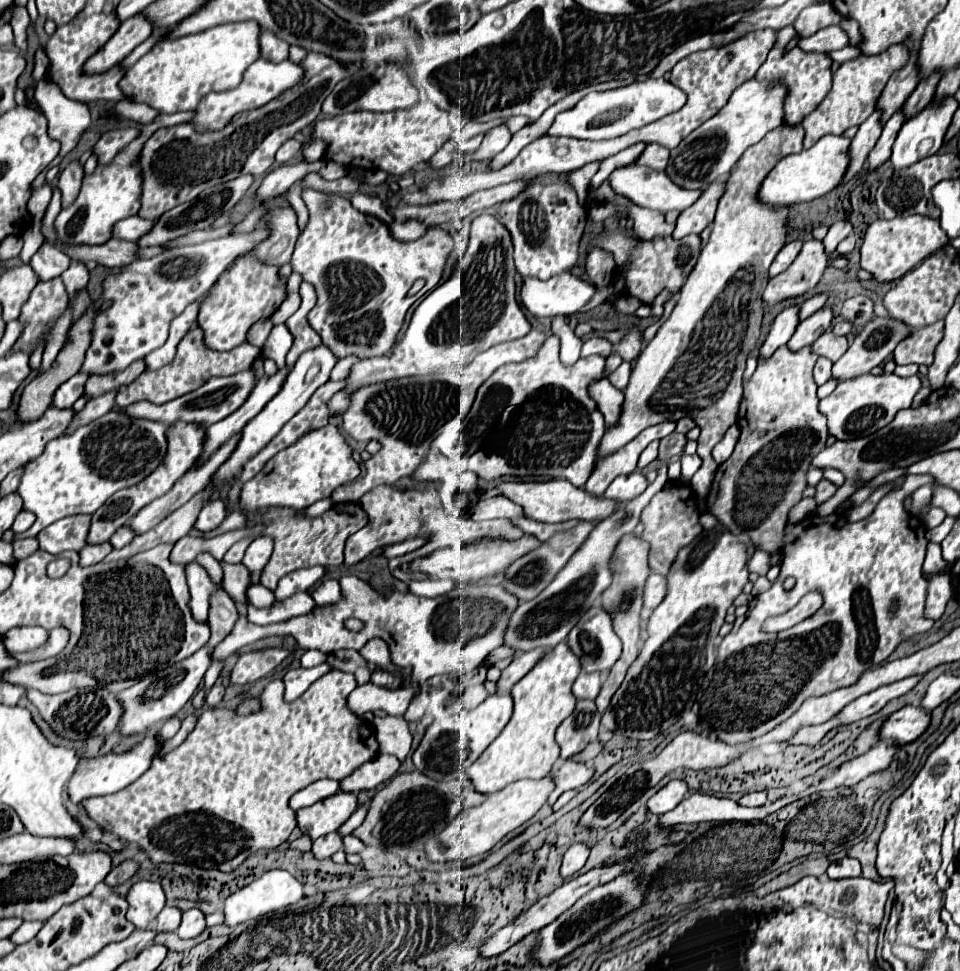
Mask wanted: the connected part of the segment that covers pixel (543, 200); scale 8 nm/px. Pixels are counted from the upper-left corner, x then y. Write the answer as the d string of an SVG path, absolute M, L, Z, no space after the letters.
M530 183L514 199L506 201L498 209L498 217L506 223L506 229L514 239L514 261L522 277L550 279L578 265L580 259L580 239L586 225L586 211L580 207L574 191L566 189L562 183L540 185Z

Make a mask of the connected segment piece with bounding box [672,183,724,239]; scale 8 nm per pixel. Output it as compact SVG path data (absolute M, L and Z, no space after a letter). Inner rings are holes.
M712 183L692 207L680 213L672 233L674 239L682 239L690 233L702 233L712 223L718 199L722 197L722 187L724 183Z

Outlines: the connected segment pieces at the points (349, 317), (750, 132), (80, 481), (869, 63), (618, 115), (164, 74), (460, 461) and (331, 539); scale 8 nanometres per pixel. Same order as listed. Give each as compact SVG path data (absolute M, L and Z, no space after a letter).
M312 189L302 191L302 199L308 207L308 223L296 241L296 251L292 255L292 269L302 275L302 279L314 285L318 301L310 311L310 325L322 337L322 343L338 357L382 357L394 347L398 333L404 325L404 317L414 301L432 291L452 249L452 237L440 227L430 227L420 239L412 243L400 243L392 237L388 225L374 215L362 213L352 207L350 199L340 195L326 195Z
M750 79L740 85L728 99L728 103L706 123L694 129L682 143L670 151L666 175L682 189L706 189L714 179L728 177L742 151L758 143L768 131L784 121L784 87L770 85L766 81Z
M110 411L104 417L76 429L72 435L66 435L62 439L52 439L44 453L36 459L26 463L26 471L22 475L22 485L18 487L18 493L22 493L24 509L32 511L38 519L36 523L18 537L36 537L44 527L54 523L56 519L62 519L66 515L74 513L94 513L110 495L124 487L132 487L146 479L148 473L152 473L166 457L168 451L168 439L166 439L166 425L158 421L144 421L144 419L132 419L128 415Z
M898 43L890 47L888 51L880 55L862 55L854 61L846 61L840 65L840 69L834 73L834 85L826 99L820 103L816 111L812 111L804 121L802 127L806 131L804 135L804 147L812 147L820 137L832 133L832 135L842 135L848 127L860 125L870 113L874 113L874 103L882 89L886 87L890 75L898 71L900 67L906 65L910 57L910 51L904 43Z
M648 77L644 81L634 81L620 89L586 95L572 109L558 113L552 127L546 133L558 135L558 137L568 135L568 137L578 137L578 139L592 139L592 141L610 139L610 137L624 135L632 129L638 129L642 125L648 125L664 115L670 115L678 111L684 103L686 103L686 95L676 85L672 85L664 77L660 79Z
M254 21L226 23L206 29L198 35L156 43L144 57L132 65L118 87L126 99L146 103L160 113L178 113L196 109L210 91L226 91L242 81L244 71L260 57L260 27Z
M550 335L534 357L496 369L476 393L468 443L458 439L446 443L444 449L438 447L438 451L434 443L414 477L420 481L440 481L446 475L458 475L462 471L474 471L488 481L502 475L554 477L568 479L578 487L584 487L586 483L584 489L600 497L618 475L634 473L642 451L650 442L672 433L676 422L667 421L644 429L634 441L600 460L592 471L594 451L604 433L604 419L594 399L590 399L588 385L590 379L600 379L606 357L590 355L582 357L574 367L564 367L558 359L558 349L558 337Z
M338 503L316 519L296 515L292 509L272 509L262 513L260 523L266 523L264 535L270 535L274 539L274 551L262 571L260 583L274 591L278 579L294 569L312 565L340 565L344 561L344 541L348 539L348 535L368 523L368 515L358 503Z

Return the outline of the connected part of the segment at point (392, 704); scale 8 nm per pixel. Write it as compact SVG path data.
M364 683L350 693L350 709L358 717L378 709L386 711L388 715L404 715L412 697L414 697L414 691L408 687L388 689L374 683Z

